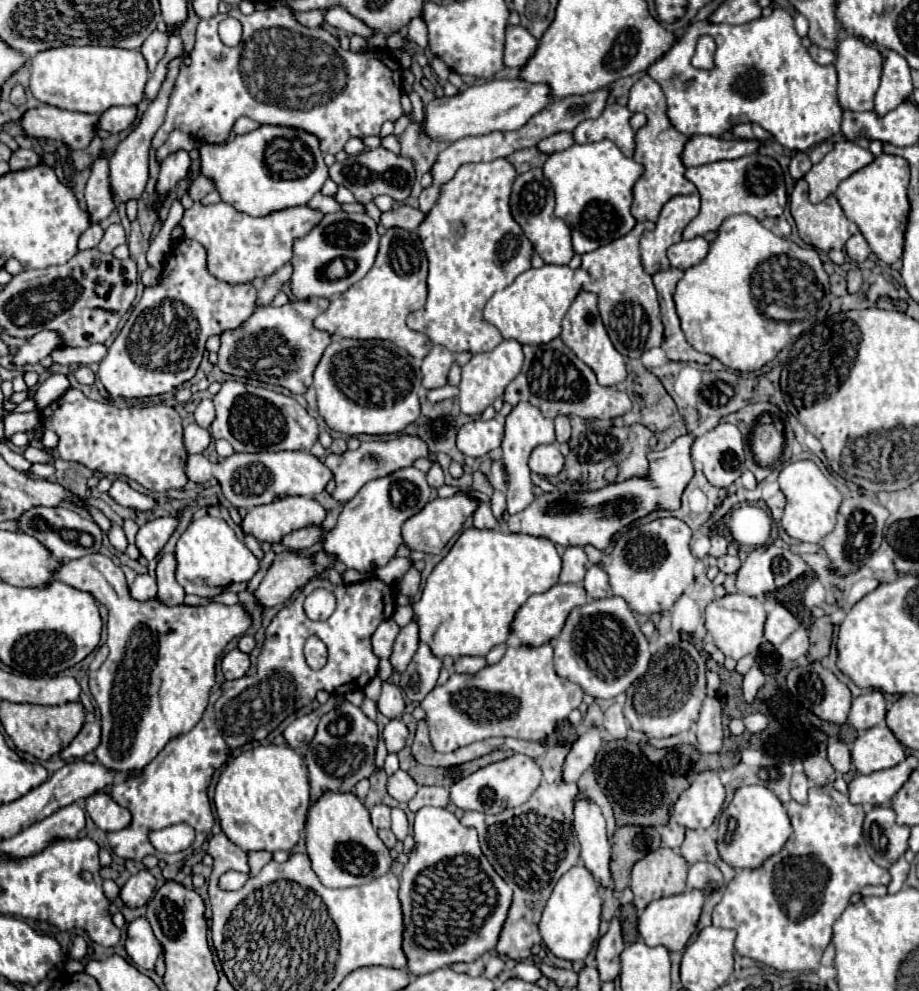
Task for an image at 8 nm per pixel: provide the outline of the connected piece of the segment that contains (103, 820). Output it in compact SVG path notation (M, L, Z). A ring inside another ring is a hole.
M94 793L84 801L84 807L92 821L106 833L122 831L132 823L130 811L114 803L106 793Z

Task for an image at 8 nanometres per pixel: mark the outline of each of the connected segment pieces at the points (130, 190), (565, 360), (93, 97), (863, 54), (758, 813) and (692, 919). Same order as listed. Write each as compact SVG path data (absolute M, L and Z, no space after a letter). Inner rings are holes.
M174 59L170 63L170 71L168 71L168 77L158 93L158 97L152 101L152 105L148 107L148 111L140 117L140 123L136 125L136 129L118 145L116 153L110 157L110 185L112 185L112 193L114 193L114 201L116 205L120 203L128 203L130 199L138 201L144 193L144 187L146 187L146 181L148 181L148 151L150 151L150 145L152 145L152 137L156 133L156 129L162 125L164 121L164 111L166 111L166 105L168 105L168 95L172 91L172 85L176 81L176 75L178 75L178 67L180 67L180 59Z
M560 337L546 345L524 345L522 371L506 387L504 401L512 405L528 401L550 419L558 415L576 415L582 419L614 419L632 407L630 397L624 391L618 391L616 387L602 387L596 381L594 371L584 361L580 361Z
M58 47L38 53L30 63L30 91L46 105L80 113L104 113L118 105L138 105L144 97L148 65L140 51L116 47Z
M846 37L836 45L836 73L838 73L838 105L844 111L872 111L874 93L880 85L882 57L876 49L866 47L856 37Z
M744 785L736 791L718 823L718 849L734 869L754 869L778 853L792 833L790 817L780 799L764 785Z
M690 889L690 891L684 891L684 893L672 895L672 897L652 901L638 919L640 937L650 947L652 945L664 945L664 947L668 947L668 951L684 951L688 939L696 933L704 901L706 901L706 895L704 895L702 889Z

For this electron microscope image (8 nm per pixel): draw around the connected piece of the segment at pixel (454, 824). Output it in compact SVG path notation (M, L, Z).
M424 807L416 813L414 821L414 841L416 847L404 865L400 877L400 901L404 911L404 943L402 949L408 957L408 971L412 975L432 973L436 969L448 967L452 963L476 961L488 951L494 951L500 937L500 929L508 917L512 905L512 889L506 881L492 869L490 861L484 857L478 833L472 827L464 827L458 817L440 807Z

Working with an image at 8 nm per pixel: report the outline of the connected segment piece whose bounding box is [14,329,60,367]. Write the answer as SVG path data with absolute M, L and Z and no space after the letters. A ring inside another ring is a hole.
M48 329L36 333L32 339L28 339L14 355L14 365L24 367L24 365L34 365L48 357L52 349L60 345L60 333L52 333Z

